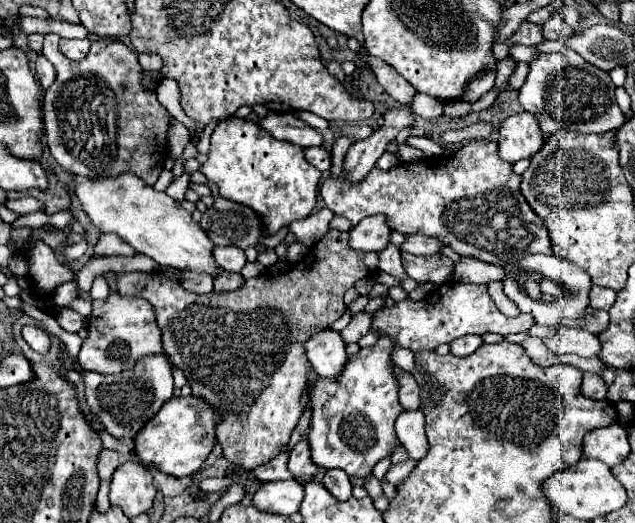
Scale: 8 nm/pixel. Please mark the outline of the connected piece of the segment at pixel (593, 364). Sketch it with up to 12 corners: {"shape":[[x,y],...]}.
{"shape":[[573,354],[559,357],[581,371],[603,373],[607,365],[603,361],[581,359]]}

